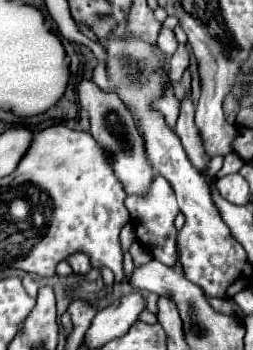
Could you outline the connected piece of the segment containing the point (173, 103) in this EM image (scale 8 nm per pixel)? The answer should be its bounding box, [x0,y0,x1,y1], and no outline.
[152,81,180,129]

